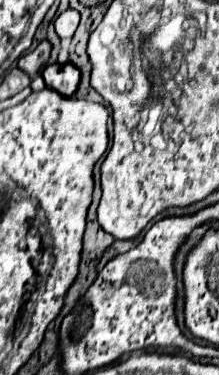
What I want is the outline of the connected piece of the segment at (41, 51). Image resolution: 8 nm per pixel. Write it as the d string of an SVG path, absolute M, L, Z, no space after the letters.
M42 40L42 42L36 46L36 50L32 50L32 52L28 52L28 54L20 56L18 68L24 70L30 78L36 78L38 72L46 66L46 62L48 62L48 58L50 58L50 52L52 52L52 44L50 44L48 40Z

